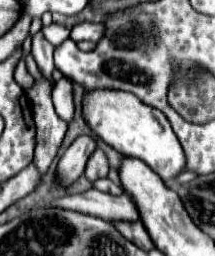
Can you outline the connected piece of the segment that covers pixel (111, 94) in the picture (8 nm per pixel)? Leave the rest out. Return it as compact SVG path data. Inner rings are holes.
M122 90L88 92L84 96L84 120L100 140L118 150L122 156L146 162L166 184L172 182L186 168L186 154L176 134L172 132L168 118L160 110L140 102L130 92Z

